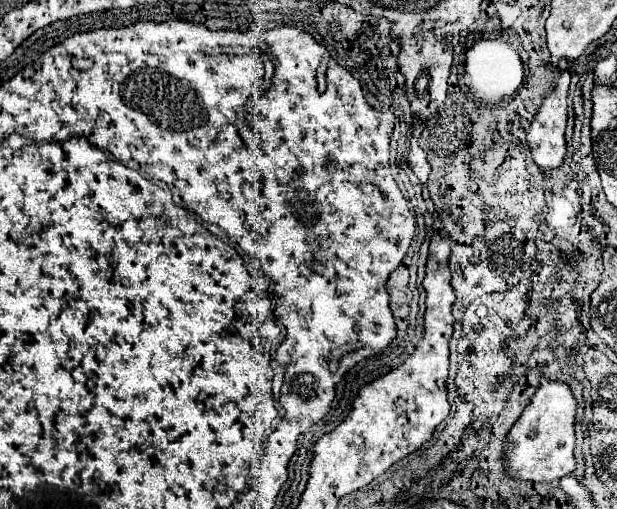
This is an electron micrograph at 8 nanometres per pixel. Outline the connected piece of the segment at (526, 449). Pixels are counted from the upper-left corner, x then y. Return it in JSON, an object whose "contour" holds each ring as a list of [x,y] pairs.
{"contour":[[[542,377],[538,391],[520,419],[512,425],[506,441],[510,443],[504,459],[504,473],[508,477],[530,483],[558,483],[564,475],[570,475],[574,463],[574,413],[576,399],[570,387],[562,381],[548,381]]]}

